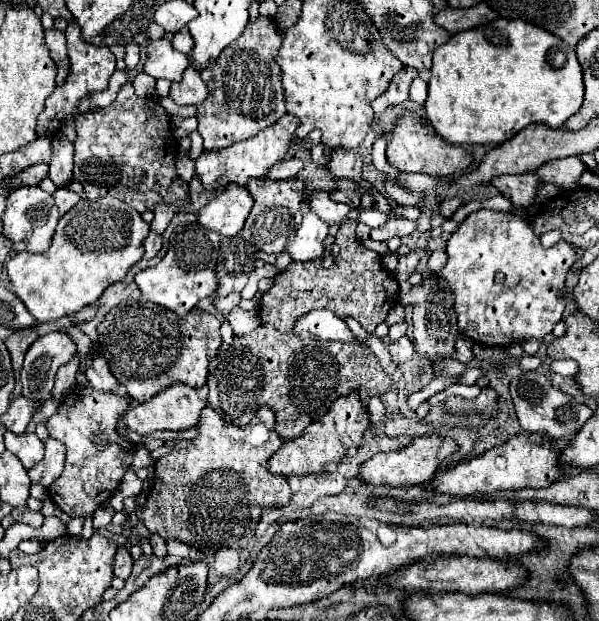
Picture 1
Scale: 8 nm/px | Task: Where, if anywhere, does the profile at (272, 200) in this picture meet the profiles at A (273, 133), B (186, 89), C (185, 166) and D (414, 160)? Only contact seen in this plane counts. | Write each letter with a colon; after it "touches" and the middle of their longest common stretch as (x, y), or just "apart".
A: touches (254, 177)
B: apart
C: apart
D: apart

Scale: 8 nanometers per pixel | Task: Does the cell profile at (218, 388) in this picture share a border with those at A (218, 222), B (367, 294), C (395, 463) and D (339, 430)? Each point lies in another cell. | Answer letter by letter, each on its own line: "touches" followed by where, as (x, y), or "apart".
A: apart
B: touches (276, 328)
C: apart
D: touches (328, 409)

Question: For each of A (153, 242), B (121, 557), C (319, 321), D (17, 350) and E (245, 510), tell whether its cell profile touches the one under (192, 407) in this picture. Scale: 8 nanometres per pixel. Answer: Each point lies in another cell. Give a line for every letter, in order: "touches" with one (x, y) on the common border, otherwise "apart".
A: apart
B: apart
C: apart
D: apart
E: touches (199, 415)

